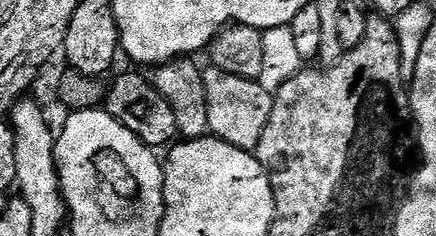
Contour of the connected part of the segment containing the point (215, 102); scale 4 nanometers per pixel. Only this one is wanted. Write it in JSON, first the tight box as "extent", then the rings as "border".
{"extent":[204,65,274,151],"border":[[[213,65],[204,70],[204,83],[208,134],[213,138],[222,139],[226,144],[234,144],[234,148],[255,151],[266,128],[266,120],[270,120],[274,94],[262,88],[257,79],[234,76]]]}

